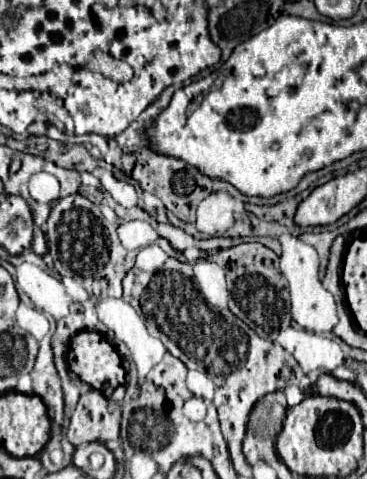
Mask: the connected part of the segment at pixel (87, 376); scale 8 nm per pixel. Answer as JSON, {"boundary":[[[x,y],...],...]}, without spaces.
{"boundary":[[[78,332],[72,338],[72,354],[68,358],[70,370],[88,386],[112,396],[124,384],[124,368],[118,352],[98,332]]]}

